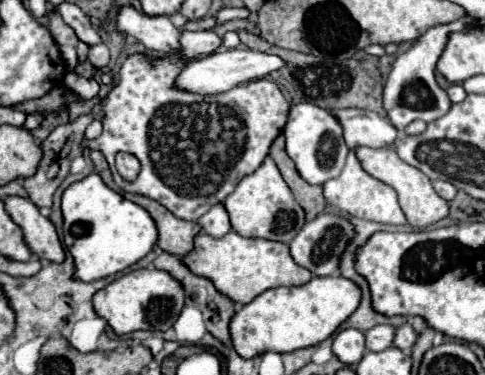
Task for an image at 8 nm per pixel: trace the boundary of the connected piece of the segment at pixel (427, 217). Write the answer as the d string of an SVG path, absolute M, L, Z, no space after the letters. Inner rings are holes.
M358 146L358 148L354 148L354 152L356 152L356 158L360 160L362 168L370 176L382 180L384 184L388 184L396 190L400 208L406 214L406 220L412 228L426 228L426 226L436 224L438 220L448 216L448 202L436 194L436 190L432 188L430 178L426 178L426 174L422 174L418 168L402 162L394 148L374 150L374 148L366 148L366 146Z

